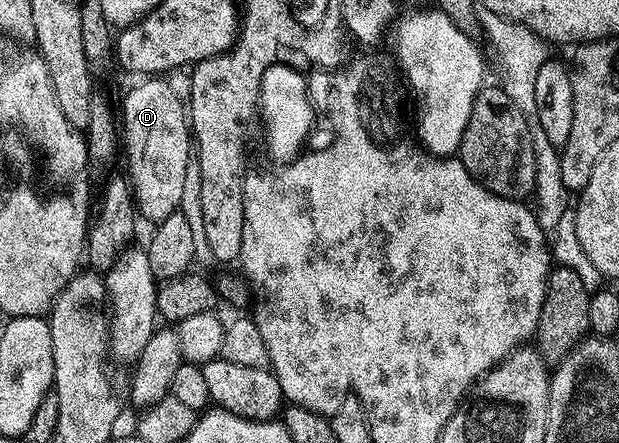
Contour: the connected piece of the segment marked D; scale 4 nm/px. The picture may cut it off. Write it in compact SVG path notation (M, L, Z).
M143 78L136 88L127 92L121 116L121 144L127 148L129 186L138 215L150 222L169 218L180 211L187 192L187 167L193 164L193 137L189 112L179 101L175 88L163 78Z

